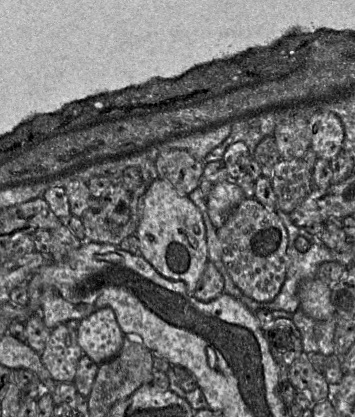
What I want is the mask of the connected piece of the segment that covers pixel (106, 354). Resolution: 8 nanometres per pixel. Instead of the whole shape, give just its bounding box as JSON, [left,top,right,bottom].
[76,307,125,365]

